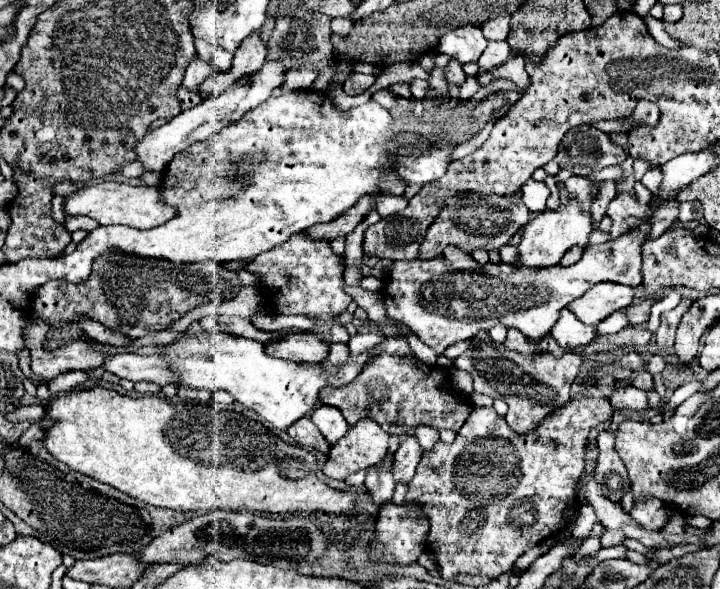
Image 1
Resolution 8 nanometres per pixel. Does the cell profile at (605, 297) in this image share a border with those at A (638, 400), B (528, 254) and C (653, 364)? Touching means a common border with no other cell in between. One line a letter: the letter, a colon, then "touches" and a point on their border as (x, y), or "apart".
A: apart
B: apart
C: apart

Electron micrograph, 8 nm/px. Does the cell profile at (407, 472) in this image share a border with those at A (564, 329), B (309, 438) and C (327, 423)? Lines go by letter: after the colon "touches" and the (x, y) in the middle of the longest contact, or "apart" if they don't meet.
A: apart
B: apart
C: apart

